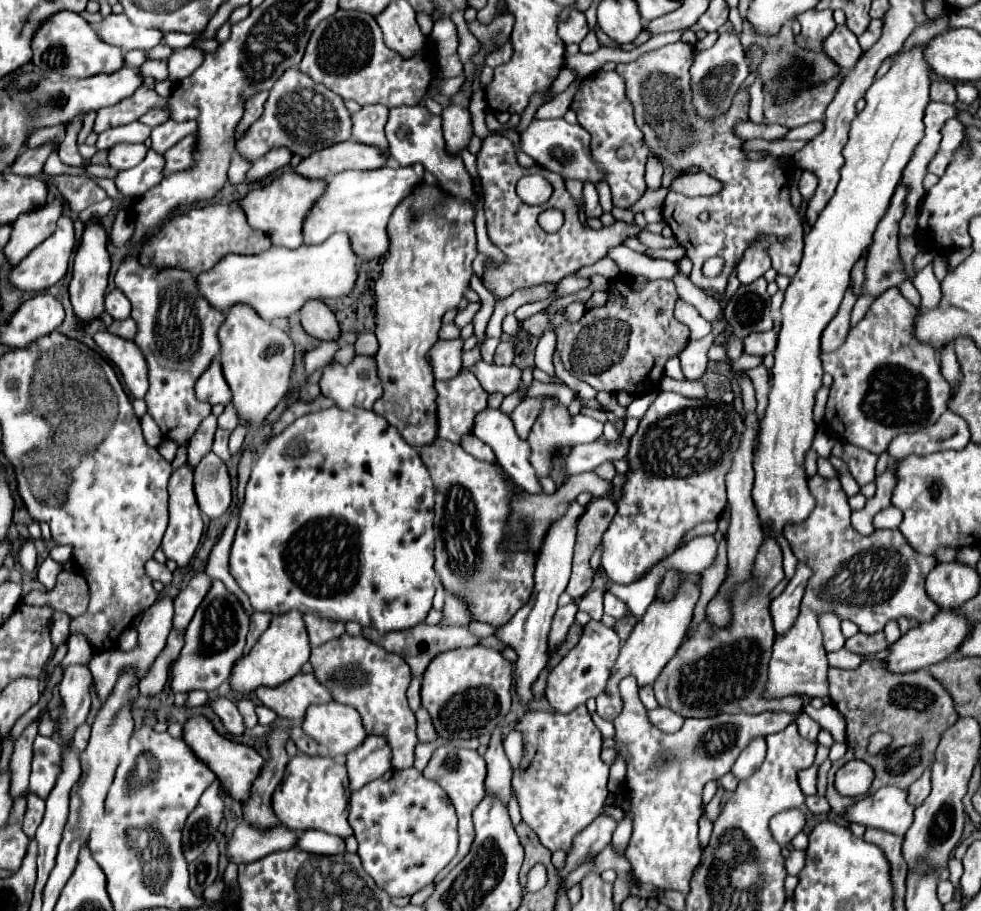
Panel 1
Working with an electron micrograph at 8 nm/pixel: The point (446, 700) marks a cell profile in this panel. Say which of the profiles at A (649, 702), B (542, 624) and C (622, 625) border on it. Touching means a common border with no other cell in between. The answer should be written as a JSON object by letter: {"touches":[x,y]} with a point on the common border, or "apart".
{"A":"apart","B":{"touches":[513,672]},"C":"apart"}

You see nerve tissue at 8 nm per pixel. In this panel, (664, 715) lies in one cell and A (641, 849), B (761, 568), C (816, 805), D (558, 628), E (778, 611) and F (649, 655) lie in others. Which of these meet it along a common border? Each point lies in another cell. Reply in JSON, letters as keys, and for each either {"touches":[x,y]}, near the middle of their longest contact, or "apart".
{"A":{"touches":[660,729]},"B":{"touches":[672,710]},"C":"apart","D":"apart","E":"apart","F":"apart"}

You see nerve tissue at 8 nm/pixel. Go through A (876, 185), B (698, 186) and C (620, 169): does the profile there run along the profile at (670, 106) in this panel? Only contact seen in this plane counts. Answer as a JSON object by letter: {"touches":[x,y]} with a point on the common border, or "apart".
{"A":{"touches":[802,253]},"B":{"touches":[706,195]},"C":{"touches":[634,110]}}

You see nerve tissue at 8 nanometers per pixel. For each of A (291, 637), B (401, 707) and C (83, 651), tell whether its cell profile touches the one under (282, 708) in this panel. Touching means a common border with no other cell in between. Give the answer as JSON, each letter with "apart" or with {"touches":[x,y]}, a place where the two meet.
{"A":{"touches":[276,685]},"B":{"touches":[324,684]},"C":"apart"}

